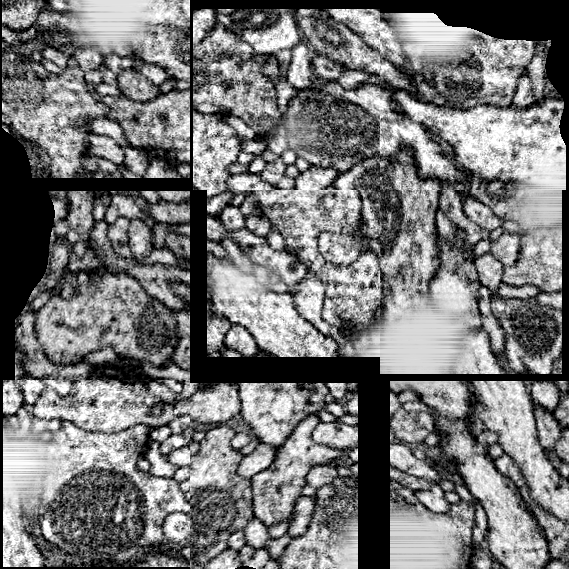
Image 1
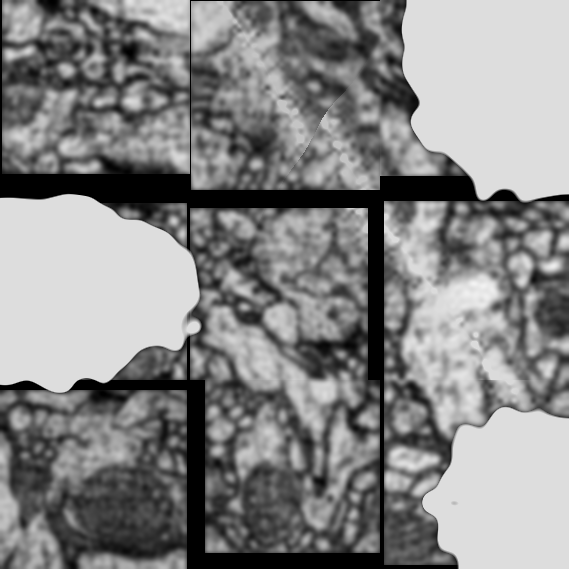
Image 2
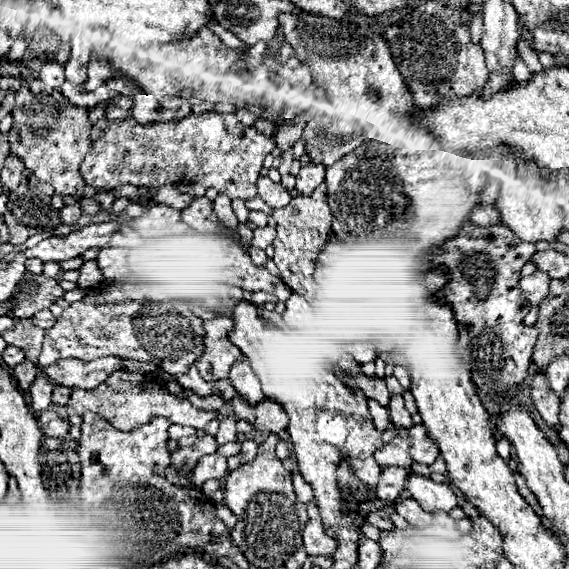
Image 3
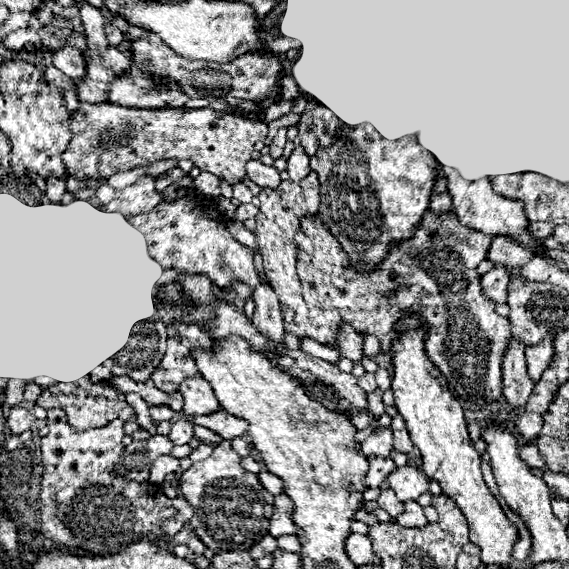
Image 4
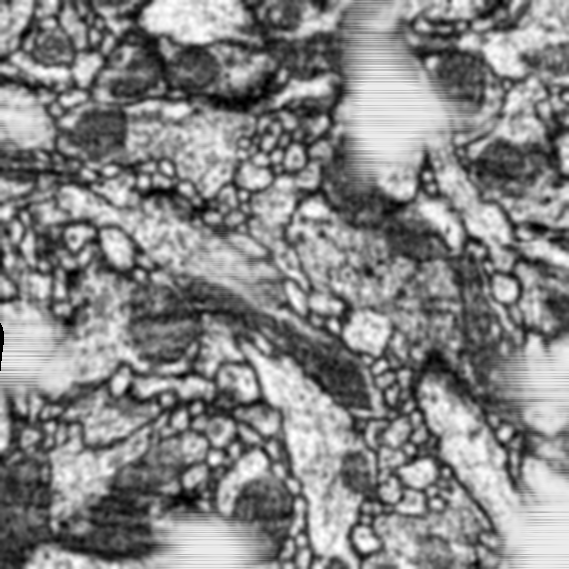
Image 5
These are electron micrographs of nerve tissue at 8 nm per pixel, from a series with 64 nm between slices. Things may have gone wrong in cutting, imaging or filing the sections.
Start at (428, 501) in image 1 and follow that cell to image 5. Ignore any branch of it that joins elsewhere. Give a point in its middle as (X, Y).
(415, 502)

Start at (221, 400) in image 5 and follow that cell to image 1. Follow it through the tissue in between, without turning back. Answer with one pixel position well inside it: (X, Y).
(239, 339)

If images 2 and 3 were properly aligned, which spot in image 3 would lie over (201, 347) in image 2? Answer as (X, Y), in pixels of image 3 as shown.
(225, 340)

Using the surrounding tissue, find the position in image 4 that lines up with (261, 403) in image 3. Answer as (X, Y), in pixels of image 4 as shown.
(214, 406)

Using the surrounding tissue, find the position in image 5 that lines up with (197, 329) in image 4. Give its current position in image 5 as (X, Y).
(226, 309)

